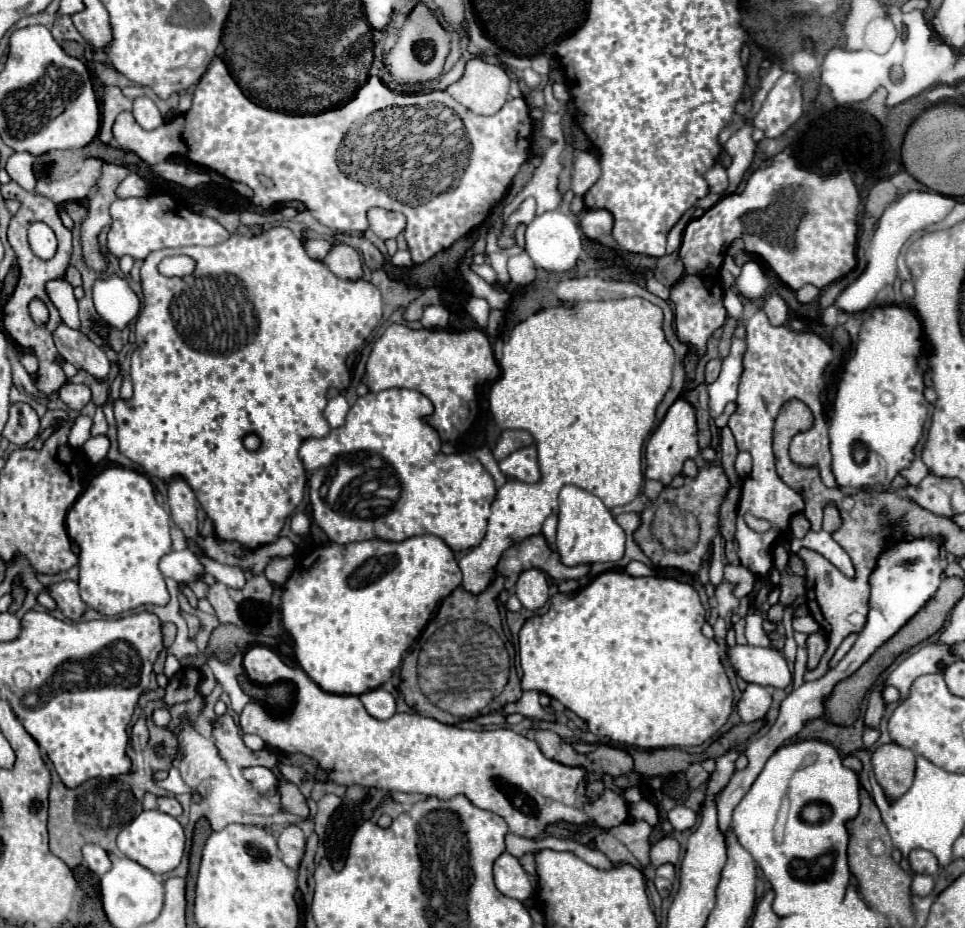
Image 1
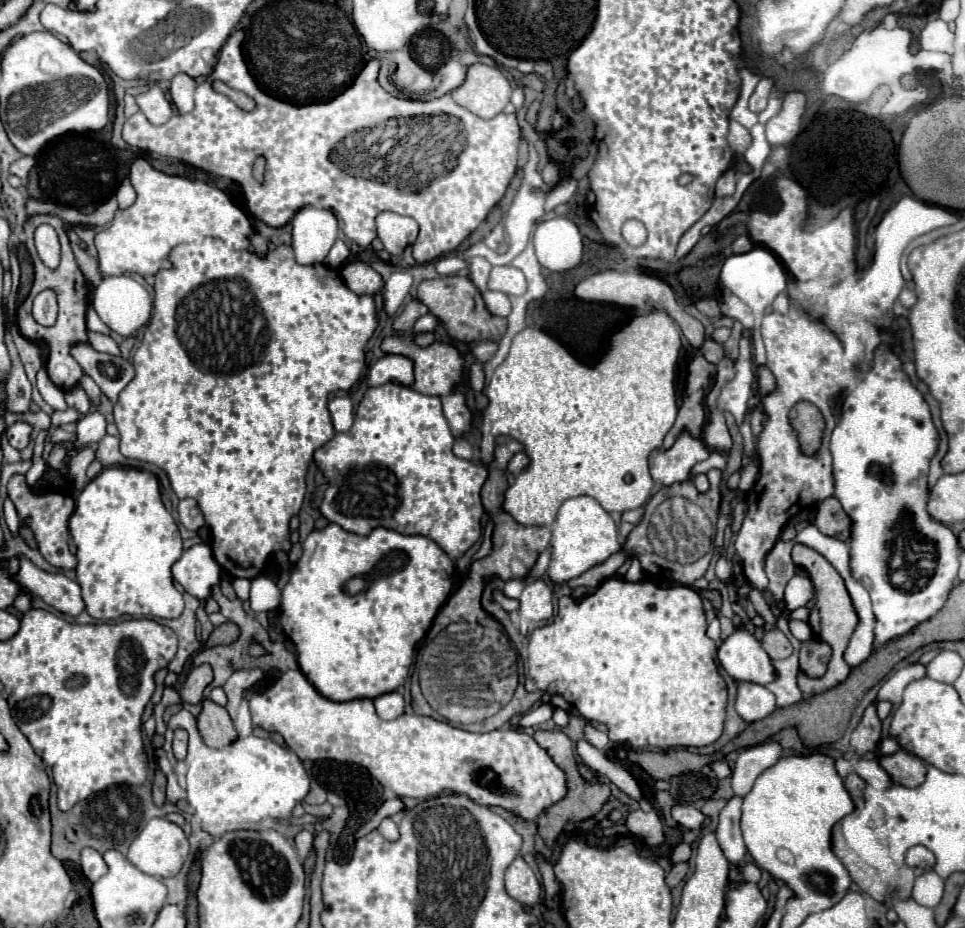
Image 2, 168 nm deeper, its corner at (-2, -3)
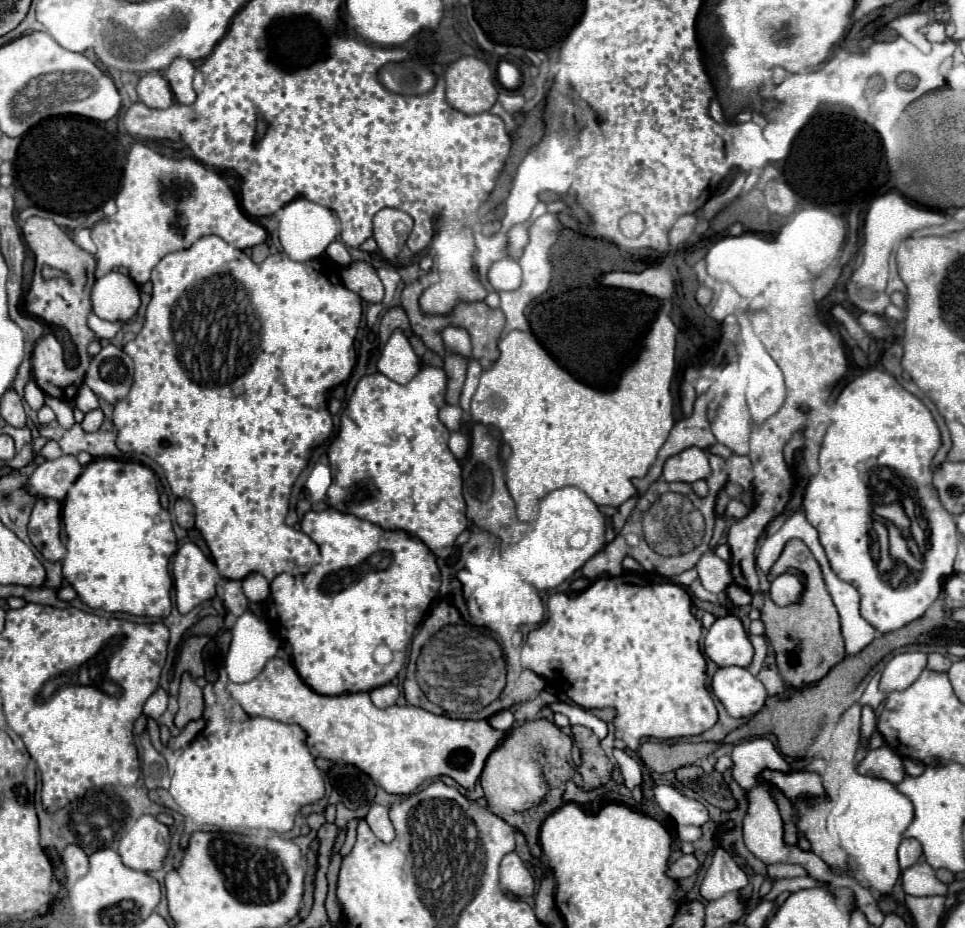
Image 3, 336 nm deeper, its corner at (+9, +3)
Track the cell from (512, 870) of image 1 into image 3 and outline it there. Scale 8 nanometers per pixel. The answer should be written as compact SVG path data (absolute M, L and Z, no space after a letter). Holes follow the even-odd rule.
M515 852L507 854L507 856L501 860L499 880L501 880L503 890L511 892L511 894L517 896L517 898L525 898L525 896L531 896L531 894L535 892L533 876L529 874L529 870L525 868L523 860L521 860Z

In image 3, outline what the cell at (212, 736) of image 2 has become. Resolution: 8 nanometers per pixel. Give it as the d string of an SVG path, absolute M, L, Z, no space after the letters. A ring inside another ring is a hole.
M185 672L183 678L181 678L181 688L179 688L179 712L175 716L175 726L185 728L187 722L201 718L203 708L205 708L203 692L193 682L193 678Z

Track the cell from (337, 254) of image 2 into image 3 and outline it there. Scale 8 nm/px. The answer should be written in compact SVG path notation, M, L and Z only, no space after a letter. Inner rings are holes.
M333 240L325 252L327 252L327 256L329 256L331 260L335 260L335 262L337 262L337 264L341 264L341 266L351 264L351 256L349 256L349 252L347 252L345 244L341 244L339 240Z

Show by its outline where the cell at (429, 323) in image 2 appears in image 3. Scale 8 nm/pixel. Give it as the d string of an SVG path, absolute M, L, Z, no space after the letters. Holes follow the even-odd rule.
M397 328L377 356L377 370L397 384L407 384L419 368L419 358L413 352L405 332Z

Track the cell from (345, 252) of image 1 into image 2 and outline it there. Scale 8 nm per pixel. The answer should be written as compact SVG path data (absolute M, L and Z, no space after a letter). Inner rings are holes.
M352 262L342 268L342 278L354 294L378 294L384 290L382 276L364 262Z

